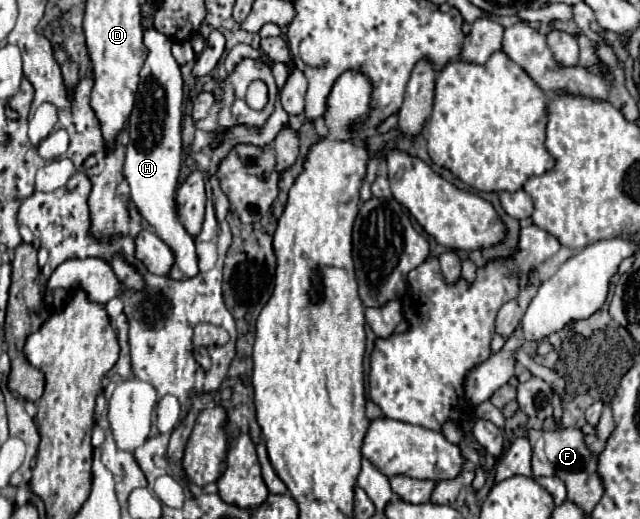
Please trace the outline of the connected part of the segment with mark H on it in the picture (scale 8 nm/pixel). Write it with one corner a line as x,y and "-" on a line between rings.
154,25
144,29
144,45
148,49
146,63
140,71
140,85
136,93
136,103
130,115
128,127
128,145
126,145
126,163
124,177
130,185
130,197
142,213
150,229
170,245
176,255
176,263
170,271
170,279
184,281
200,273
198,255
194,247
194,237
182,227
174,213
174,189
178,185
178,175
182,167
182,75
180,65
170,53
172,41
162,35

